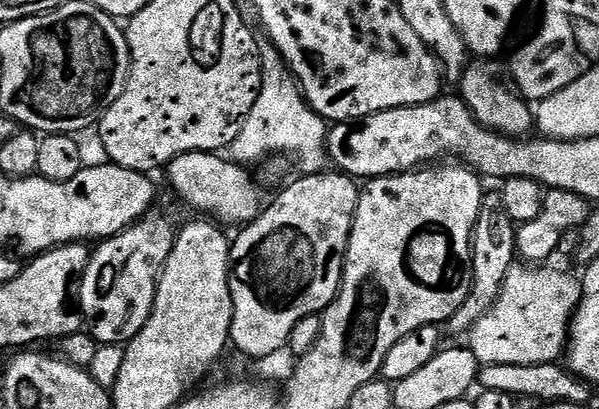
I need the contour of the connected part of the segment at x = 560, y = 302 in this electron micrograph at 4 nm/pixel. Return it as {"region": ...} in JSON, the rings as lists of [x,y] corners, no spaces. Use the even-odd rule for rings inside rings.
{"region":[[[515,263],[505,275],[499,298],[469,332],[469,348],[484,365],[549,365],[564,356],[571,318],[583,297],[578,276],[559,269]]]}

